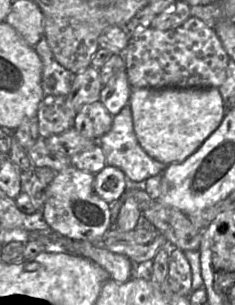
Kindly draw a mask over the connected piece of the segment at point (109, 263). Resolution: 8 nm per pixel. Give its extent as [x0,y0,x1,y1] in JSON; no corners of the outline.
[44,241,134,283]

